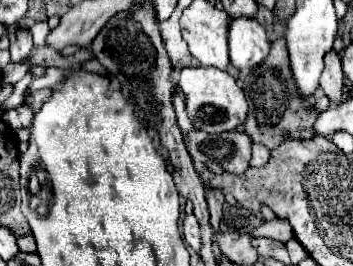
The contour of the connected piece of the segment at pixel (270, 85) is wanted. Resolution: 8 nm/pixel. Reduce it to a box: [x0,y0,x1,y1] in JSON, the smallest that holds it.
[243,36,319,150]

